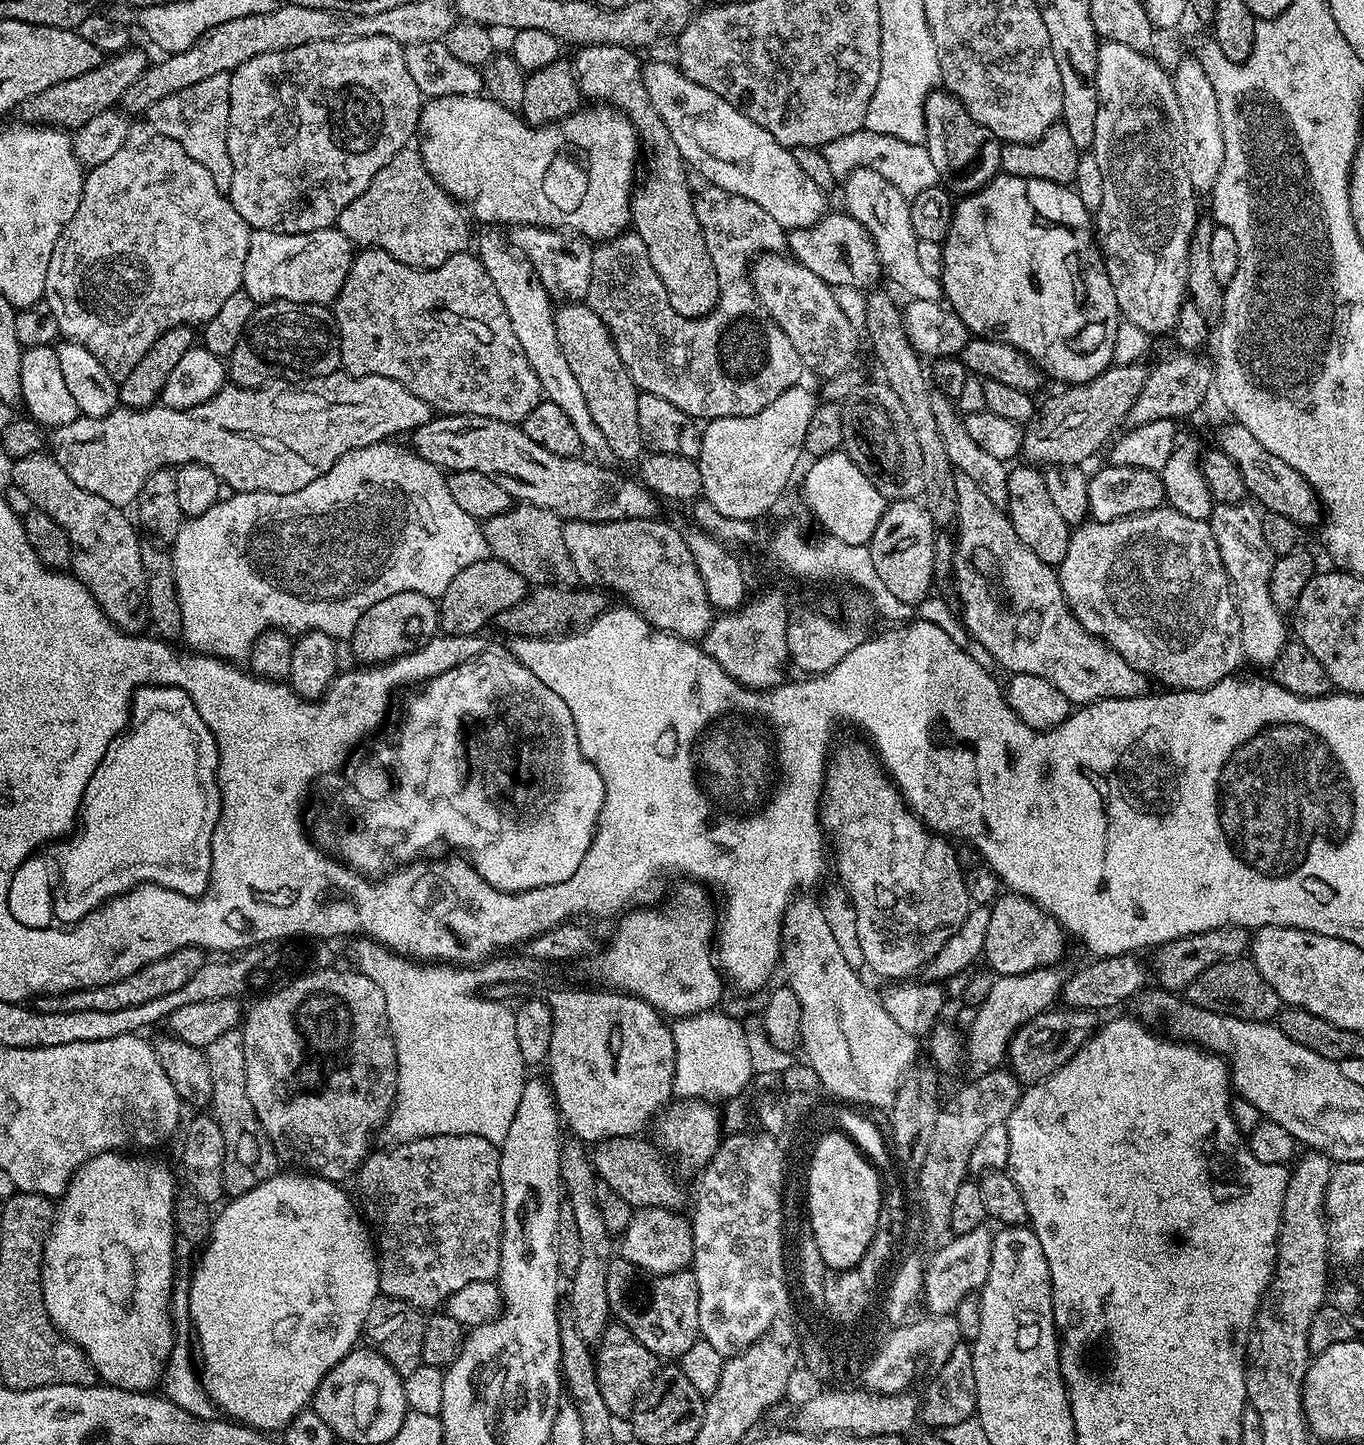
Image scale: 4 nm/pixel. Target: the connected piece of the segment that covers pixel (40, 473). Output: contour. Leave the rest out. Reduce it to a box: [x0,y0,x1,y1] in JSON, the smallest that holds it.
[10,452,146,633]

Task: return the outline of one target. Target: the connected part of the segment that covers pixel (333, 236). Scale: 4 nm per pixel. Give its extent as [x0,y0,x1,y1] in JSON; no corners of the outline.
[242,226,354,305]

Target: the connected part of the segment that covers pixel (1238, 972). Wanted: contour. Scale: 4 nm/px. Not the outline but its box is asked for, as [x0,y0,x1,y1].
[1186,958,1282,1022]

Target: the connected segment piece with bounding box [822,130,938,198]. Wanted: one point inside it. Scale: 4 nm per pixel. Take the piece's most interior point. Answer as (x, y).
(906, 165)

